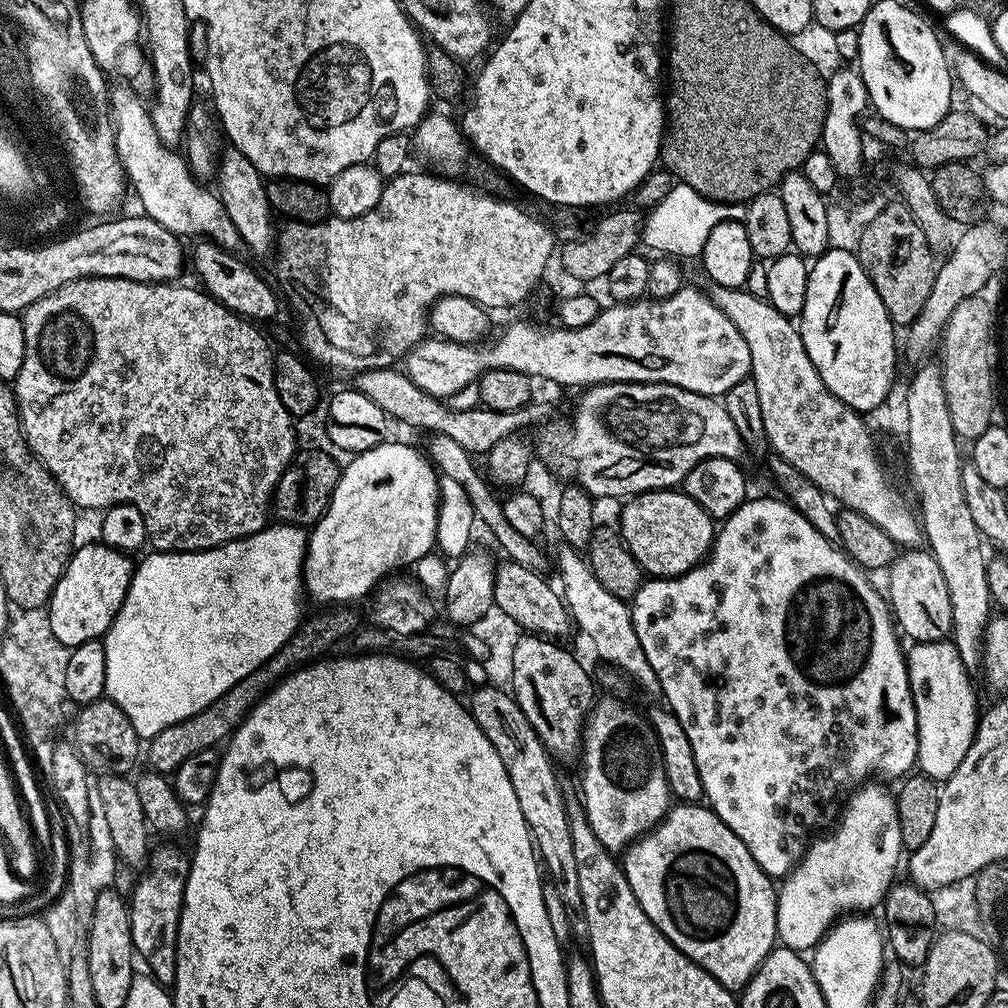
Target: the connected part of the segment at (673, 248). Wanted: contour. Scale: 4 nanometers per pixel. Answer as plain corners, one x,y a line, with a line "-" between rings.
676,182
673,185
643,221
643,247
661,248
661,253
672,258
699,257
706,246
706,238
710,238
710,230
714,230
714,226
718,226
724,220
743,221
744,204
717,204
715,200
707,200
702,194
695,192
688,184

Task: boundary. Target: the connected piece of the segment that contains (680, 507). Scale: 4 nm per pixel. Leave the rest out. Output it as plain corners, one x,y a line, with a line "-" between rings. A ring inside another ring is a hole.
683,490
642,492
627,501
620,512
618,531
640,567
652,578
680,576
695,568
712,550
718,531
712,515

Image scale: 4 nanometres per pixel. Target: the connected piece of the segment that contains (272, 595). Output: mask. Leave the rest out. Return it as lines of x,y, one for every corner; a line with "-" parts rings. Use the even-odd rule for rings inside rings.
283,522
265,526
261,532
246,536
242,540
231,540
228,544
219,544
217,548
208,548
204,552
157,552
149,551
144,561
139,561
133,571
132,581
128,587
126,598
103,637
106,650
106,686
104,691
107,699
114,701
130,718
130,726
134,726
141,738
157,736
166,726
174,722
182,722
194,714
198,714
210,702
217,700
230,686
237,684
246,674
258,670
267,664
270,657
278,654
286,641
295,634
302,623
300,616
300,596
302,600
302,581
304,579
304,555
308,552
308,532
303,527

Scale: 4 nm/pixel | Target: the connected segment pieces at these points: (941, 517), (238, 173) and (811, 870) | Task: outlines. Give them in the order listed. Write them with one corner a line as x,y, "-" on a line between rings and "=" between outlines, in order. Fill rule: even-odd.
926,362
917,367
915,372
904,397
908,416
908,430
904,437
908,466
920,500
918,510
925,541
927,545
930,544
929,551
942,569
950,595
952,643
959,652
964,668
974,674
983,665
984,631
988,629
989,619
994,612
992,595
986,582
988,560
982,548
983,537
963,498
961,472
964,462
958,456
960,442
946,405
941,370
937,363
=
228,146
219,153
214,183
217,184
215,187
229,220
234,222
235,229
241,235
243,247
256,256
264,256
267,252
269,255
274,248
274,228
272,232
274,213
266,198
265,177
260,175
260,171
252,165
250,158
246,158
246,154
=
880,782
865,783
847,797
848,805
840,816
840,825
829,836
824,836
821,840
813,839
796,867
783,877
781,884
784,885
779,885
776,897
776,934
783,947
793,948
801,954
815,949
820,939
841,918
849,914
867,913
867,908
872,908
875,904
877,907
897,879
896,867
899,864
901,867
900,852
905,851
905,846
902,842
902,830
898,830
896,798
882,785
872,783

